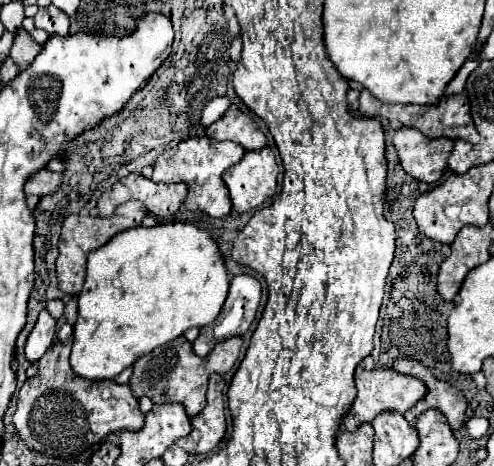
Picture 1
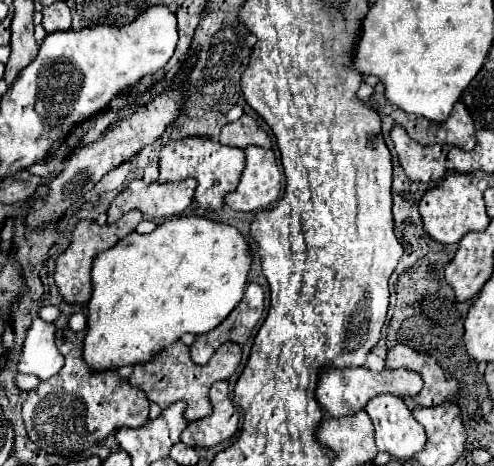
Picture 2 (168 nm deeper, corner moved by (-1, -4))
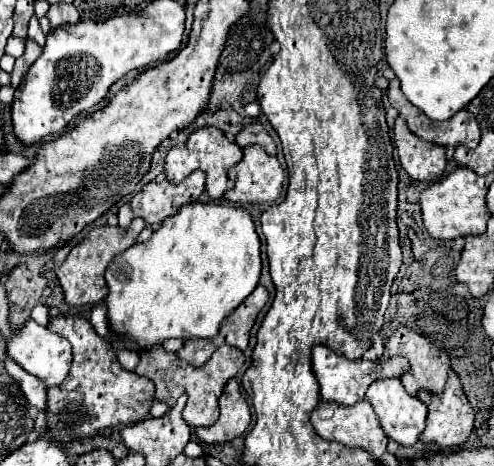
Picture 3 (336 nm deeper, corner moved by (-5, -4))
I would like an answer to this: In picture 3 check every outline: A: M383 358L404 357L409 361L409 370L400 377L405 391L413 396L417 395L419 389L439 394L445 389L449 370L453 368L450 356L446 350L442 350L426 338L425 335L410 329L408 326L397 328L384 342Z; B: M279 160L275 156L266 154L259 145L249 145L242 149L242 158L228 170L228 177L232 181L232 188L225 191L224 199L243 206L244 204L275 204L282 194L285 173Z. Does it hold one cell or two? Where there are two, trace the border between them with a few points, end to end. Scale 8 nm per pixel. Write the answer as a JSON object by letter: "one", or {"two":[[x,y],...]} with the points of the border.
{"A":"one","B":"one"}

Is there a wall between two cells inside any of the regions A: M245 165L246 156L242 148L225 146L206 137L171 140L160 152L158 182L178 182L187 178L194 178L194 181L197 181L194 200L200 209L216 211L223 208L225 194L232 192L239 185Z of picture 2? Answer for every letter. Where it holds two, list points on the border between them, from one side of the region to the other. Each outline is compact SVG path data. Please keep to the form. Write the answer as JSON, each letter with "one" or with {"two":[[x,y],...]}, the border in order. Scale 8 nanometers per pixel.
{"A":"one"}

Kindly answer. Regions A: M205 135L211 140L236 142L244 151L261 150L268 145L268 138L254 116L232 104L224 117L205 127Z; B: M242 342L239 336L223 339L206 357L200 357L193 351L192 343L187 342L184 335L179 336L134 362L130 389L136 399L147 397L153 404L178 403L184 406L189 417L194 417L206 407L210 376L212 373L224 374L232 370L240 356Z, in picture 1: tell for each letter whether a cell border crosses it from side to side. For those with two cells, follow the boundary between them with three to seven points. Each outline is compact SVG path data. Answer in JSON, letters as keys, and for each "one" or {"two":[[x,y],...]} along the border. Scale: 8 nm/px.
{"A":"one","B":"one"}

